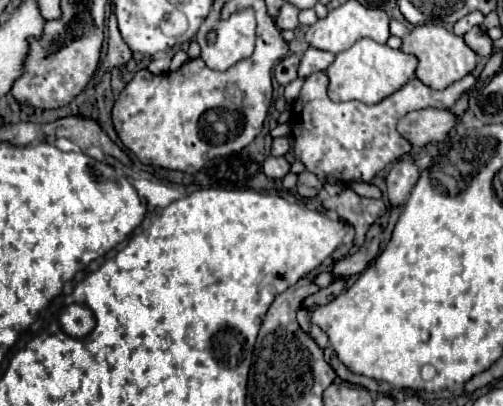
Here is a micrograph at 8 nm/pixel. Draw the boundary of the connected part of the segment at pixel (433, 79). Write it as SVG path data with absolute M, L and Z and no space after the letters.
M424 23L424 25L414 27L402 41L404 41L402 51L418 57L416 77L432 89L446 89L454 81L466 77L468 73L474 71L476 61L478 61L478 55L464 43L462 37L458 37L458 35L454 35L434 23Z

